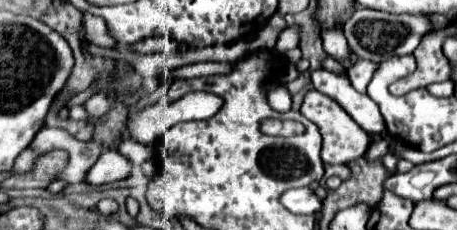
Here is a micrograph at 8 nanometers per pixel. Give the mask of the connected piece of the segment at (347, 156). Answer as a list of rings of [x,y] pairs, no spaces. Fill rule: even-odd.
[[[315,89],[307,91],[307,95],[303,97],[303,103],[301,103],[301,113],[309,121],[313,121],[323,135],[321,159],[325,163],[349,163],[349,161],[359,159],[369,149],[369,135],[361,127],[355,127],[355,123],[351,123],[351,117],[339,107],[339,103],[335,103],[333,99],[327,99],[327,95],[323,95]]]

